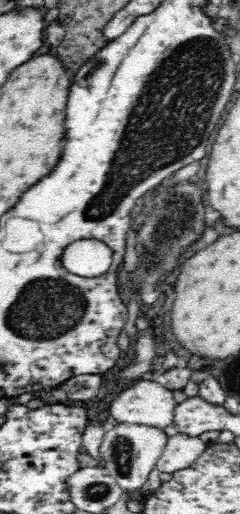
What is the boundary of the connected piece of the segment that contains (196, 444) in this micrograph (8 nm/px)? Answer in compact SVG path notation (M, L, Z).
M178 432L168 438L156 468L160 472L171 474L186 469L198 459L206 446L207 444L200 440L199 436Z

